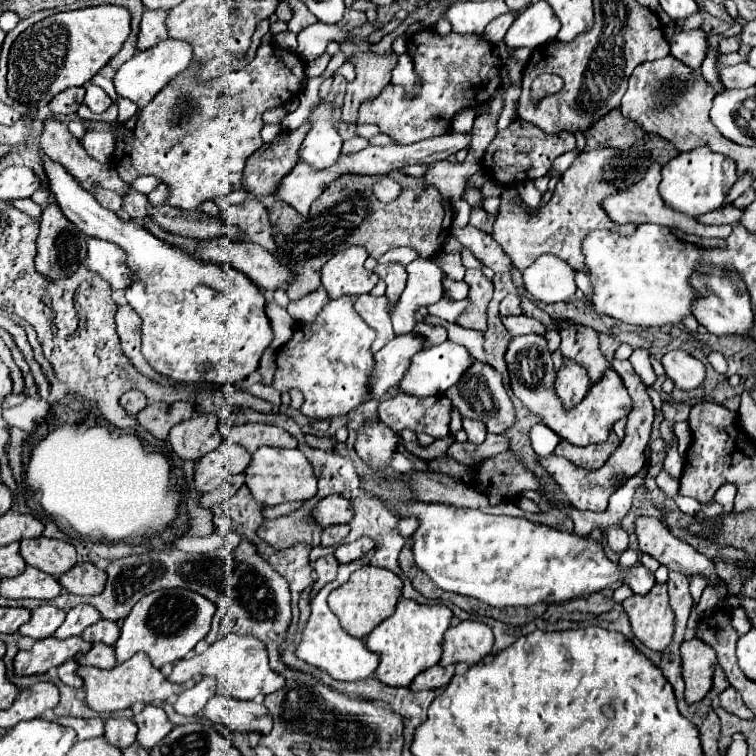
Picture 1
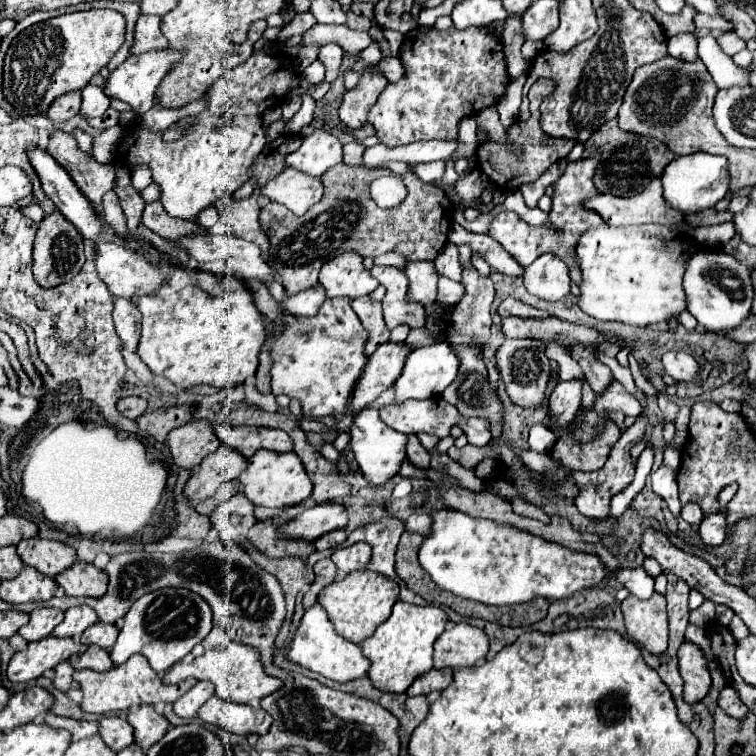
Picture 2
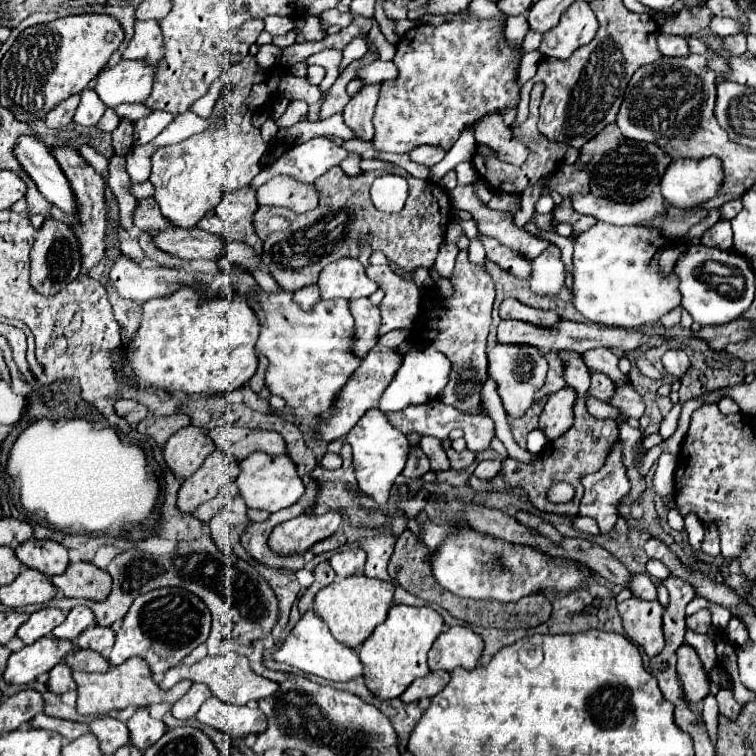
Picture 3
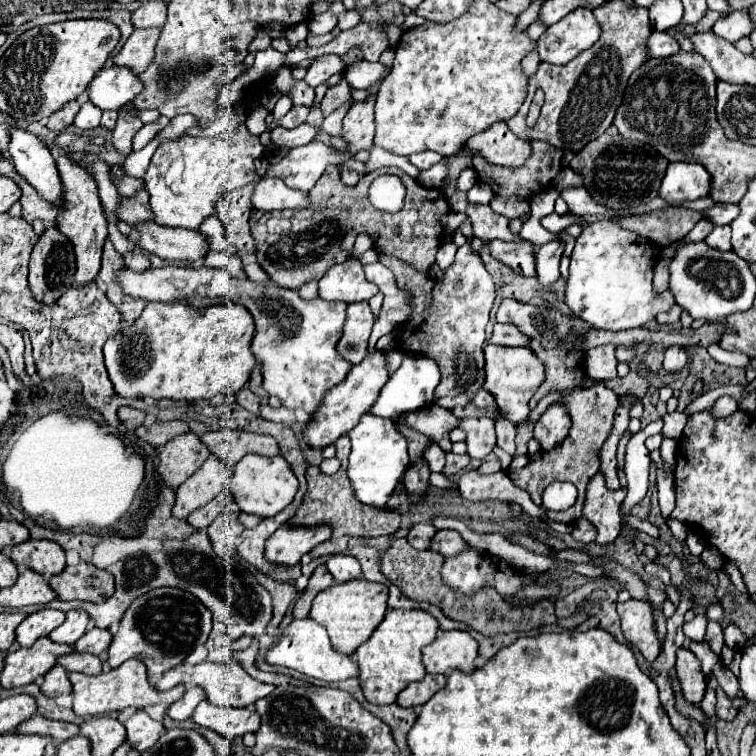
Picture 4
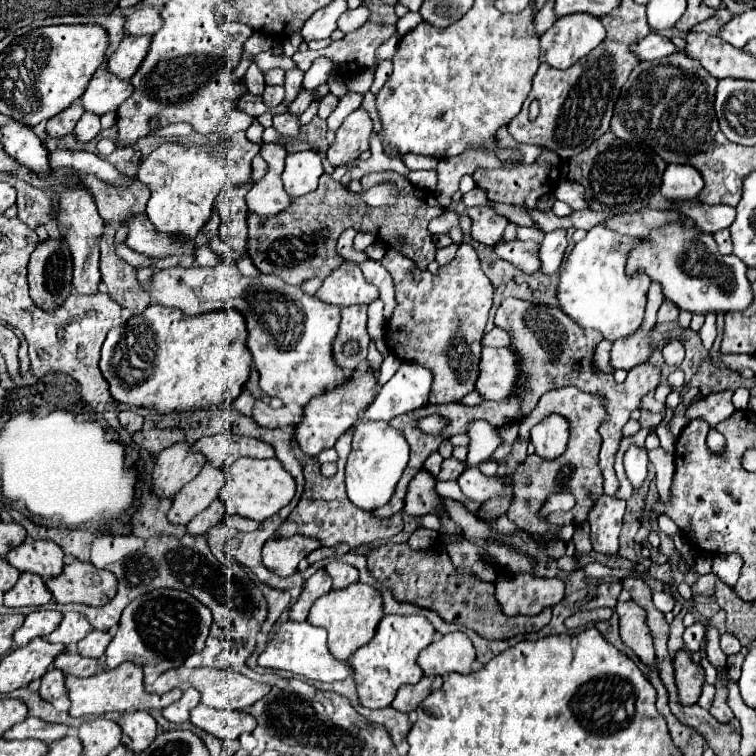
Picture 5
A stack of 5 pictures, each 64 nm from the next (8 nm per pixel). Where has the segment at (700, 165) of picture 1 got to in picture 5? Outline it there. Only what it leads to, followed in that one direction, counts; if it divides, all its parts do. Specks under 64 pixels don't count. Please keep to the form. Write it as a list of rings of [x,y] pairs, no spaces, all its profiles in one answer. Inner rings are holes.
[[[668,164],[662,176],[660,192],[666,200],[684,202],[696,200],[704,188],[702,174],[688,164]]]

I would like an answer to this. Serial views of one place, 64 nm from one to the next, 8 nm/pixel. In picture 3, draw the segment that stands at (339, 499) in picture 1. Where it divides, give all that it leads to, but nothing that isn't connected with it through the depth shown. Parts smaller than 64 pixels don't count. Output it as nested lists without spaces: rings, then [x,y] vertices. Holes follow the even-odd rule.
[[[328,510],[326,514],[308,514],[278,524],[270,534],[270,546],[278,554],[300,554],[306,552],[312,544],[336,534],[342,524],[342,514]]]

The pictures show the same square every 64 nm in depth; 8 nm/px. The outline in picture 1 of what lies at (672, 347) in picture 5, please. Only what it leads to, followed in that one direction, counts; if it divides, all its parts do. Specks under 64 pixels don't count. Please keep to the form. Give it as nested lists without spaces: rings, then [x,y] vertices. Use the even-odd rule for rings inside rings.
[[[672,350],[664,354],[662,366],[668,378],[672,378],[672,382],[676,384],[676,388],[686,392],[698,388],[706,378],[706,366],[684,350]]]

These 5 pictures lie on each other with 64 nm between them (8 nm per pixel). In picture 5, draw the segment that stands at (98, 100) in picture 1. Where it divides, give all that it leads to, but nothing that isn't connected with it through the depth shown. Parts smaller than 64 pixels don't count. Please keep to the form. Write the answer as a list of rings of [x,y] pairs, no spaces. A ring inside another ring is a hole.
[[[86,110],[82,114],[82,118],[78,120],[74,132],[76,132],[76,136],[78,136],[80,142],[90,142],[100,132],[100,116],[94,114],[94,112],[90,112],[90,110]]]

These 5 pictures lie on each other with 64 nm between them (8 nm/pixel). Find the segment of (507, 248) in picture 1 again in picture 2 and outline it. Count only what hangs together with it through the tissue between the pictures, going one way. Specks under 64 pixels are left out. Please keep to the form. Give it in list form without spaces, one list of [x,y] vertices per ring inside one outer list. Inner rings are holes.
[[[594,154],[590,158],[580,158],[574,160],[566,166],[564,174],[560,176],[560,180],[554,184],[554,196],[552,196],[552,210],[548,212],[550,224],[552,226],[530,226],[526,224],[516,212],[500,212],[490,226],[490,236],[494,240],[498,240],[506,252],[510,252],[514,256],[514,260],[526,268],[530,266],[538,256],[552,252],[558,254],[560,260],[564,260],[568,266],[576,266],[578,268],[578,256],[576,256],[576,246],[578,246],[578,238],[594,226],[602,226],[604,220],[598,212],[588,210],[584,206],[586,200],[594,198],[598,194],[598,190],[594,188],[594,174],[598,168],[602,154]]]

